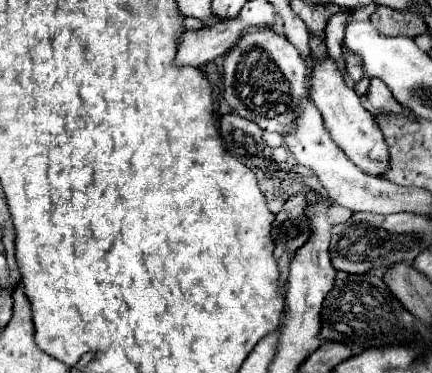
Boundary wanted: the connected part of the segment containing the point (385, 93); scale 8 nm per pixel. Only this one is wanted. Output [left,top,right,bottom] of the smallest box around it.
[366,78,404,113]

